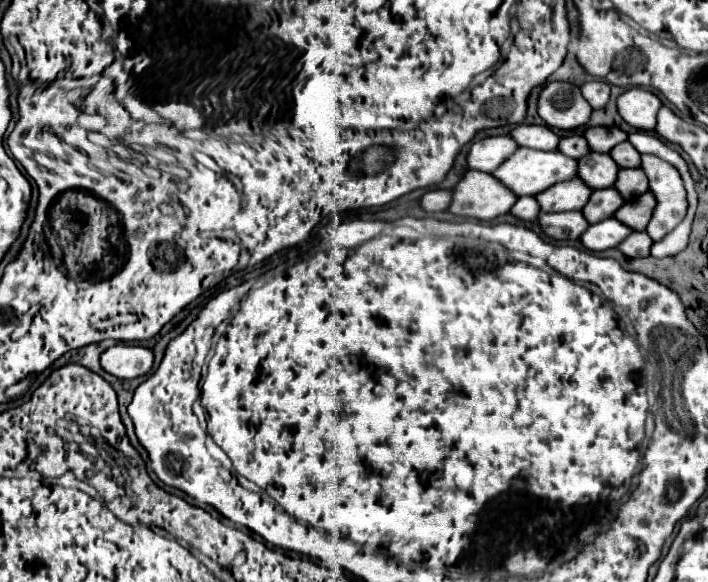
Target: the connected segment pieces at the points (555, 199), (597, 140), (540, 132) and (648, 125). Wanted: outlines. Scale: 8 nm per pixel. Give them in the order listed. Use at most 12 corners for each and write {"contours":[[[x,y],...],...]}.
{"contours":[[[572,178],[534,196],[540,212],[582,210],[590,188]],[[610,126],[588,128],[584,138],[592,152],[610,152],[626,132]],[[520,124],[510,138],[526,148],[556,150],[560,138],[548,126]],[[630,88],[616,100],[618,114],[638,130],[654,130],[662,102]]]}

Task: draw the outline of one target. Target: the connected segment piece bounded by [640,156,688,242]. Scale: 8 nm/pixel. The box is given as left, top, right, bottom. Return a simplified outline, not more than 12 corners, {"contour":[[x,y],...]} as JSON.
{"contour":[[658,156],[640,168],[656,196],[646,232],[658,242],[684,220],[688,204],[678,170]]}

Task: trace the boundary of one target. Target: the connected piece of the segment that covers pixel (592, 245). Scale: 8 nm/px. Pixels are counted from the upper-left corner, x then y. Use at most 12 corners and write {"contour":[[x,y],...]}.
{"contour":[[616,218],[590,224],[580,236],[588,250],[616,248],[632,230]]}

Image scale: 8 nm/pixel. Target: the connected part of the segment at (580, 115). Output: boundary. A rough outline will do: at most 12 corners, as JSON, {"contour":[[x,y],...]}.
{"contour":[[550,82],[538,96],[538,116],[560,130],[588,124],[580,88]]}

